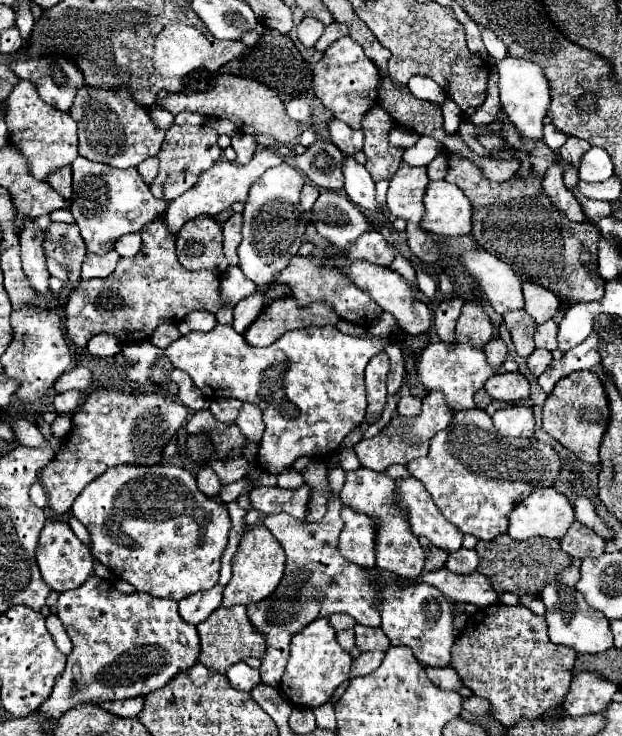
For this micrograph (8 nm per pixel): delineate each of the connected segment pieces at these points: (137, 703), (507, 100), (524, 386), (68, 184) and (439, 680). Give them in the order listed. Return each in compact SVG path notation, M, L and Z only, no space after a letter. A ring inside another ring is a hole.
M134 697L134 699L128 699L128 701L108 701L108 703L100 705L100 707L104 707L108 713L114 713L118 717L132 719L132 717L136 717L140 713L142 705L144 705L144 697Z
M478 23L478 29L480 29L480 35L482 35L482 41L488 49L488 53L492 55L488 61L496 67L498 71L498 89L500 89L500 103L502 103L502 109L504 113L508 115L508 121L514 125L514 129L520 133L520 141L522 143L530 143L530 141L542 141L542 129L544 129L544 143L552 149L552 151L558 151L568 135L560 129L556 129L552 123L544 127L544 117L548 113L548 107L550 107L550 85L548 85L548 79L544 75L544 71L528 61L528 59L520 59L520 57L510 57L508 51L506 51L506 45L490 31L486 29L484 25ZM494 57L504 57L504 59L494 59Z
M496 373L486 381L484 389L492 399L506 403L514 403L530 395L530 383L520 373Z
M70 165L56 169L54 173L48 175L46 181L48 181L62 197L70 199L70 195L72 195L72 167L70 167Z
M450 665L448 667L426 667L426 675L436 687L448 689L448 691L456 691L462 683Z

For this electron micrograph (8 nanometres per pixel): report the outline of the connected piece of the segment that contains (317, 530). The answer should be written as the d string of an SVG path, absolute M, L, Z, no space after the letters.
M336 467L328 473L328 483L336 497L328 501L328 513L318 523L302 523L294 517L288 517L288 513L278 515L266 515L264 525L270 529L270 533L278 539L286 553L286 567L284 577L280 585L274 589L270 597L264 601L258 601L254 605L248 605L248 617L252 625L264 635L268 651L262 657L260 675L262 683L270 687L278 687L280 677L284 673L288 655L290 655L290 639L304 629L310 621L318 617L330 617L332 613L348 613L352 615L360 625L368 627L380 627L380 613L376 609L378 605L378 585L366 579L366 569L354 565L338 551L338 535L342 531L342 501L338 497L338 491L342 489L346 479L346 473Z

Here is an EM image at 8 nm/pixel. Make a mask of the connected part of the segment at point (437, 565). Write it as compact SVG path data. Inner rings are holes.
M420 539L424 551L426 551L426 563L424 563L424 571L422 573L430 573L430 571L436 571L436 569L442 569L446 565L446 559L448 559L448 553L440 547L434 547L428 539Z

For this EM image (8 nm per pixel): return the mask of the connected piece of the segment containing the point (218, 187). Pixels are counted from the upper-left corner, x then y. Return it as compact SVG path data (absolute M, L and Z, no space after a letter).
M256 151L256 155L252 157L252 161L248 165L238 165L234 161L218 161L216 165L212 165L212 169L208 169L208 173L202 173L198 183L188 189L186 193L182 193L178 199L174 199L168 207L168 211L164 213L164 223L168 227L170 233L178 235L178 231L182 229L182 225L198 215L218 215L220 211L224 211L226 207L230 207L234 201L246 201L248 197L248 189L250 185L270 167L276 167L282 163L282 157L274 151Z

